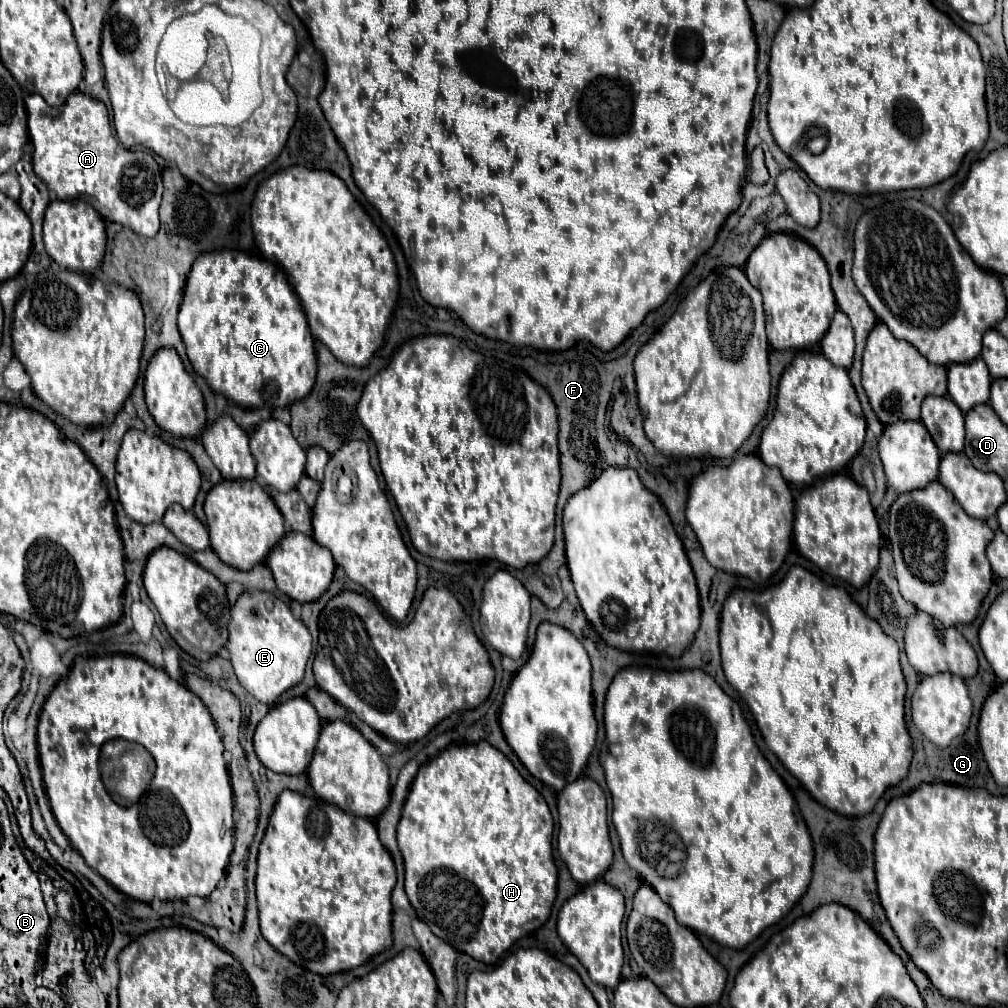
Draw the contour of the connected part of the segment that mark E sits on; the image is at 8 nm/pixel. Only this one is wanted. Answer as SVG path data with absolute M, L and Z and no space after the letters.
M243 593L231 609L227 651L239 683L261 703L273 705L281 693L303 681L311 655L311 633L291 609L271 593Z

